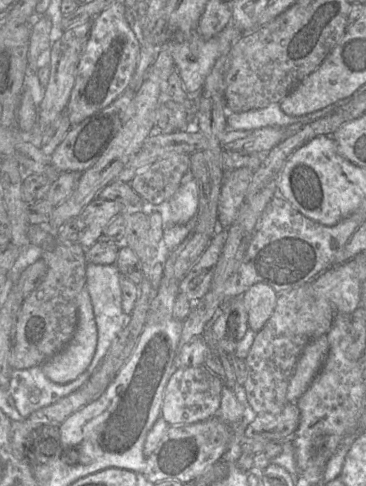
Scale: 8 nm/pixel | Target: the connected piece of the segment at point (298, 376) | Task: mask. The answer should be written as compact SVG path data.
M326 334L314 339L304 348L288 384L286 399L289 403L296 402L308 389L319 373L328 349Z

